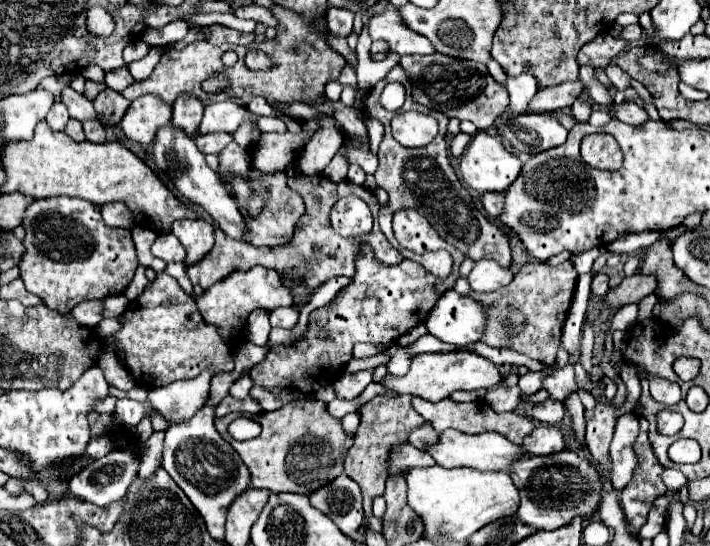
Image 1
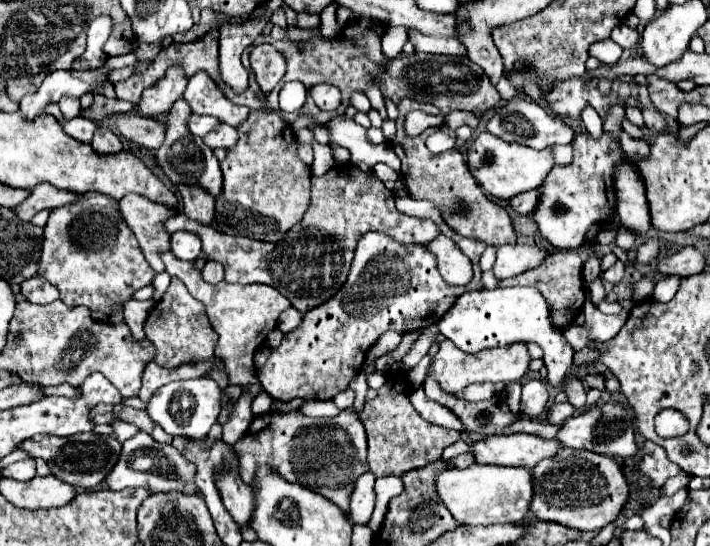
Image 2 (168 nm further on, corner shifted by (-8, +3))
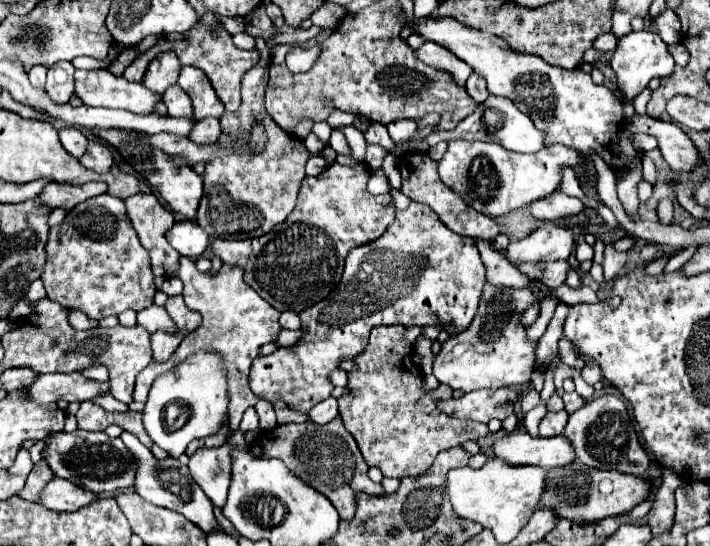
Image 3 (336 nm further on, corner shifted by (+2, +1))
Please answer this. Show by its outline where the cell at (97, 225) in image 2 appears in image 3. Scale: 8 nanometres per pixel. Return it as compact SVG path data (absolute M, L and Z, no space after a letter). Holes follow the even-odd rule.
M114 195L92 197L80 205L76 205L62 225L50 229L48 245L46 245L46 265L42 273L42 281L48 293L48 299L60 303L66 309L78 309L86 313L90 319L100 321L106 315L120 315L126 309L142 311L154 303L154 273L150 265L148 251L140 245L138 235L126 215L126 205L122 199Z

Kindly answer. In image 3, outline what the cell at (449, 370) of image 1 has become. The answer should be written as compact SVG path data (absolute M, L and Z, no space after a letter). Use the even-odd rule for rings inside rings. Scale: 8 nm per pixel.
M484 285L476 317L466 331L442 343L442 351L434 357L434 377L464 393L476 389L500 389L530 383L536 367L536 341L530 341L526 327L520 325L520 315L538 299L530 287L510 289L498 285Z

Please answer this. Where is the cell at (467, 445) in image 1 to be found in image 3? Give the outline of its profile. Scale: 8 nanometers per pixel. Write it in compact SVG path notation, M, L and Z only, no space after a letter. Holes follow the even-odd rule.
M514 431L504 439L496 439L494 455L512 465L538 465L544 469L564 467L576 459L574 445L564 435L532 439L528 433Z

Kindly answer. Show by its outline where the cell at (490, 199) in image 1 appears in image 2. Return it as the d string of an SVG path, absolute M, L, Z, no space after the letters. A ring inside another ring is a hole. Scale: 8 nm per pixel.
M526 191L526 193L520 193L516 197L512 197L508 201L508 205L518 211L518 213L524 213L524 215L530 215L534 211L534 201L538 201L538 193L536 191Z

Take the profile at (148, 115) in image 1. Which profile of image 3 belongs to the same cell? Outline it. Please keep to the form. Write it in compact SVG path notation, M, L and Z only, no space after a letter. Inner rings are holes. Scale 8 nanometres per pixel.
M172 51L160 53L156 59L152 59L142 83L148 83L148 87L152 87L152 91L164 93L168 85L178 81L180 67L182 65L180 65L176 53L172 53Z

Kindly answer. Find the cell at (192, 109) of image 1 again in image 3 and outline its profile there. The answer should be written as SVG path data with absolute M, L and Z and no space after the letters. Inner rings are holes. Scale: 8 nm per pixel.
M182 67L182 73L178 77L178 85L190 95L194 105L194 119L204 117L220 117L224 113L222 101L216 97L208 77L204 71L196 67Z

